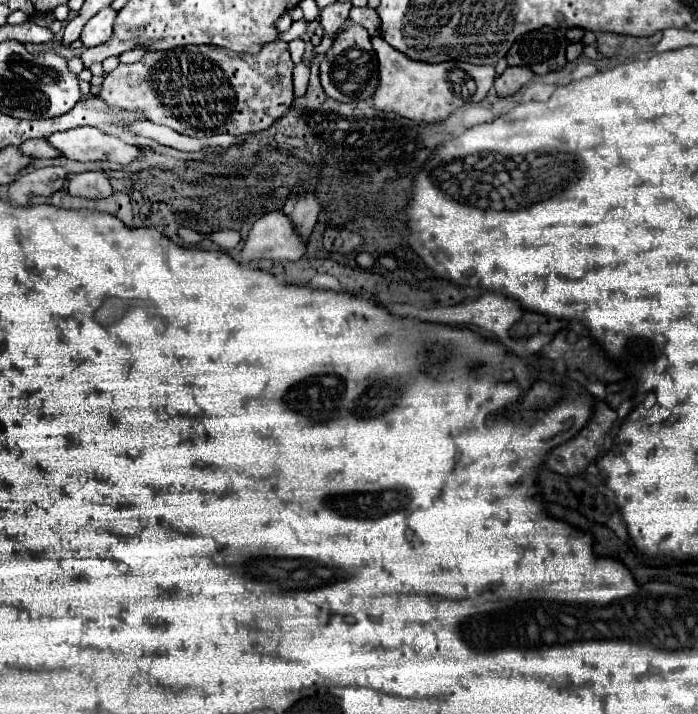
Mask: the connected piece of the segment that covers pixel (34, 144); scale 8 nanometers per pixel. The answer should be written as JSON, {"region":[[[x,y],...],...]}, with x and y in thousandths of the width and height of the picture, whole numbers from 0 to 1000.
{"region":[[[43,195],[37,200],[29,203],[29,209],[52,223],[80,223],[80,220],[89,220],[89,214],[83,214],[80,206],[72,206],[66,203],[63,195]]]}

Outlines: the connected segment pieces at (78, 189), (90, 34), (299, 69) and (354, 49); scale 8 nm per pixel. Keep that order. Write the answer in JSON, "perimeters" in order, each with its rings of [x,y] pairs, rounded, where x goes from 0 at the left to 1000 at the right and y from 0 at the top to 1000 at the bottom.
{"perimeters":[[[[123,239],[100,251],[97,270],[120,279],[146,279],[146,276],[158,276],[163,268],[149,239]]],[[[149,10],[140,21],[135,21],[117,43],[115,57],[120,60],[120,66],[138,66],[149,57],[155,57],[155,52],[160,49],[160,32],[166,27],[166,15],[160,15],[158,10]]],[[[430,88],[421,94],[421,105],[418,105],[418,113],[421,113],[421,133],[424,136],[433,136],[438,130],[438,122],[441,122],[441,108],[444,108],[444,97]]],[[[501,35],[481,52],[464,85],[458,88],[458,111],[470,136],[481,141],[524,141],[533,136],[542,113],[542,91],[539,74],[530,60],[530,49],[521,38]]]]}

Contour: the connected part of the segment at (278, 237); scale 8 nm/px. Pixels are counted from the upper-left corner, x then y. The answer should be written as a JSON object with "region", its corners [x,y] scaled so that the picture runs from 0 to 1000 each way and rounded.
{"region":[[[390,296],[372,304],[347,352],[347,368],[358,363],[427,366],[438,354],[441,340],[424,326],[424,318],[404,296]]]}

